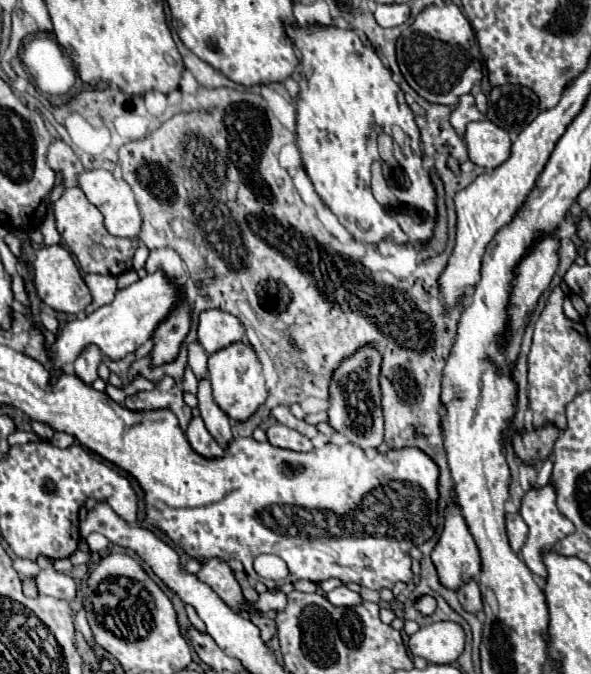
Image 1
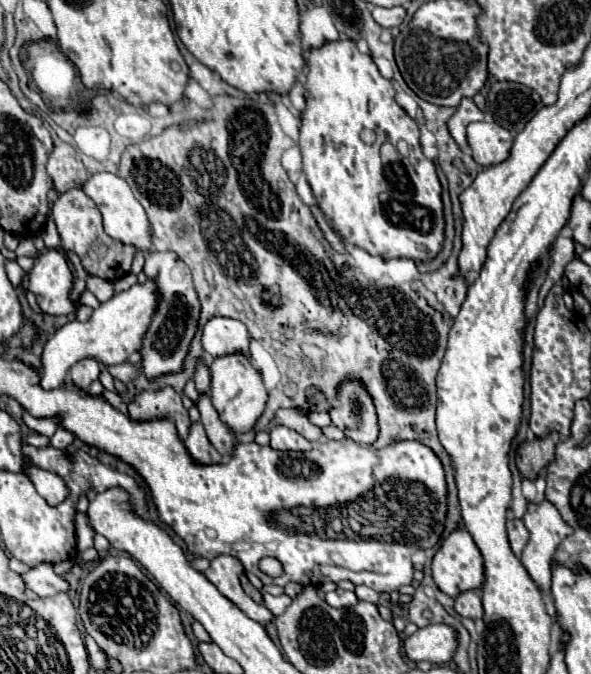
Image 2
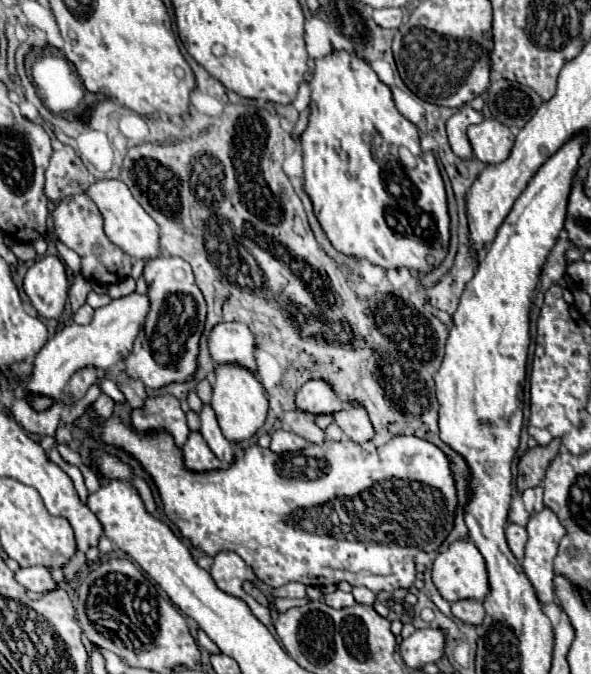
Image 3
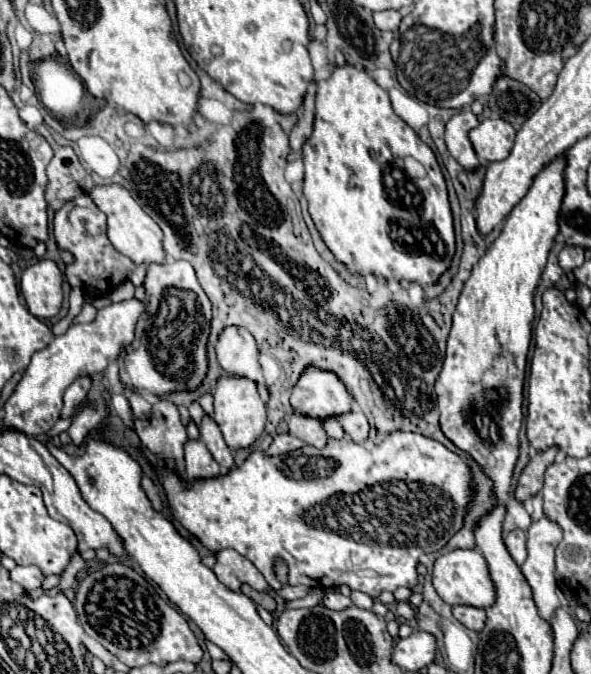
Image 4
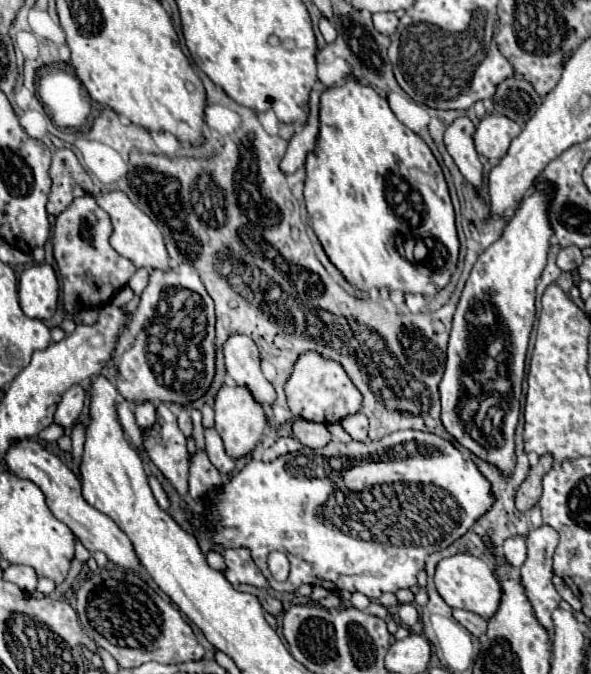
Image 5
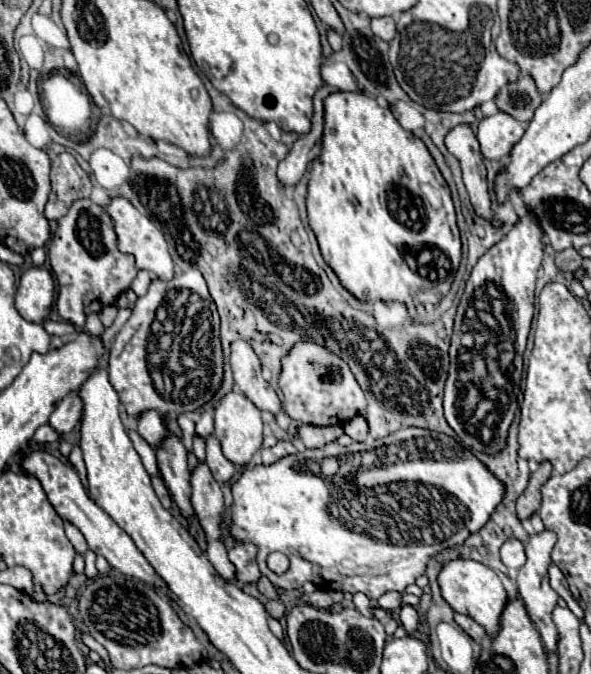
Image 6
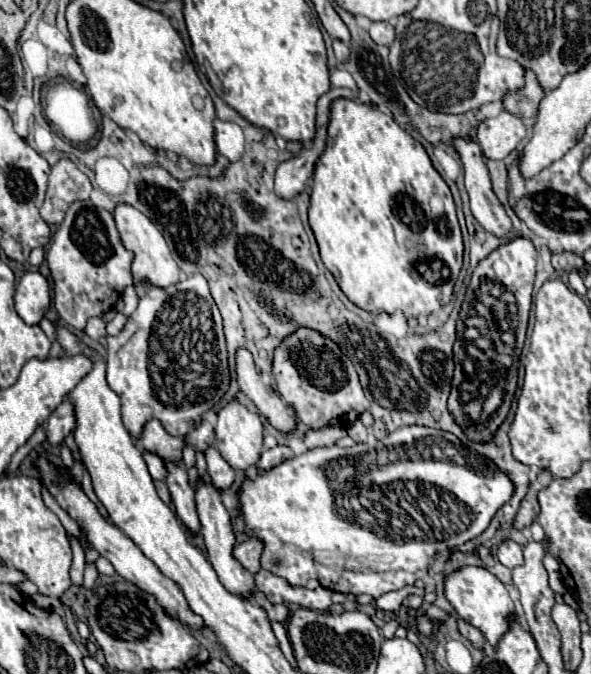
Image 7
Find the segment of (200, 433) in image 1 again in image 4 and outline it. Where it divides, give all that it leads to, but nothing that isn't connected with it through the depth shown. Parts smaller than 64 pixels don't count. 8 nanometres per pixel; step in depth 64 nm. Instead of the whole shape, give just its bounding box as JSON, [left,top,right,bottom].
[186,440,220,480]

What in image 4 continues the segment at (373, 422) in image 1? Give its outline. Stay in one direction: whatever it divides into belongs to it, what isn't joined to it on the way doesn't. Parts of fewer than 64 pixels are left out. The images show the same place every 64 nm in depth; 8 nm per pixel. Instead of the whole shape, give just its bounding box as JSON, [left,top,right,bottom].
[338,412,370,442]

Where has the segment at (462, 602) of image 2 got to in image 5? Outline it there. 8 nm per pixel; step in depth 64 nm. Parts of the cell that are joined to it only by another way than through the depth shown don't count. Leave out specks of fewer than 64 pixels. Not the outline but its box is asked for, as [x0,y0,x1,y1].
[454,610,488,638]

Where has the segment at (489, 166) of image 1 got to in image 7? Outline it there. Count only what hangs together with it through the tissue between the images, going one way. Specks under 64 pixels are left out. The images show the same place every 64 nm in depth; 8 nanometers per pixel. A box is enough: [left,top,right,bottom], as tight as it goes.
[478,110,528,160]

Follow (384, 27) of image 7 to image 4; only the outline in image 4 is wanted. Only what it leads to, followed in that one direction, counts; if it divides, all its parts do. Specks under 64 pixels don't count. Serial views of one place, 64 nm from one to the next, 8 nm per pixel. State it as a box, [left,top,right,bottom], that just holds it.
[374,10,400,32]

